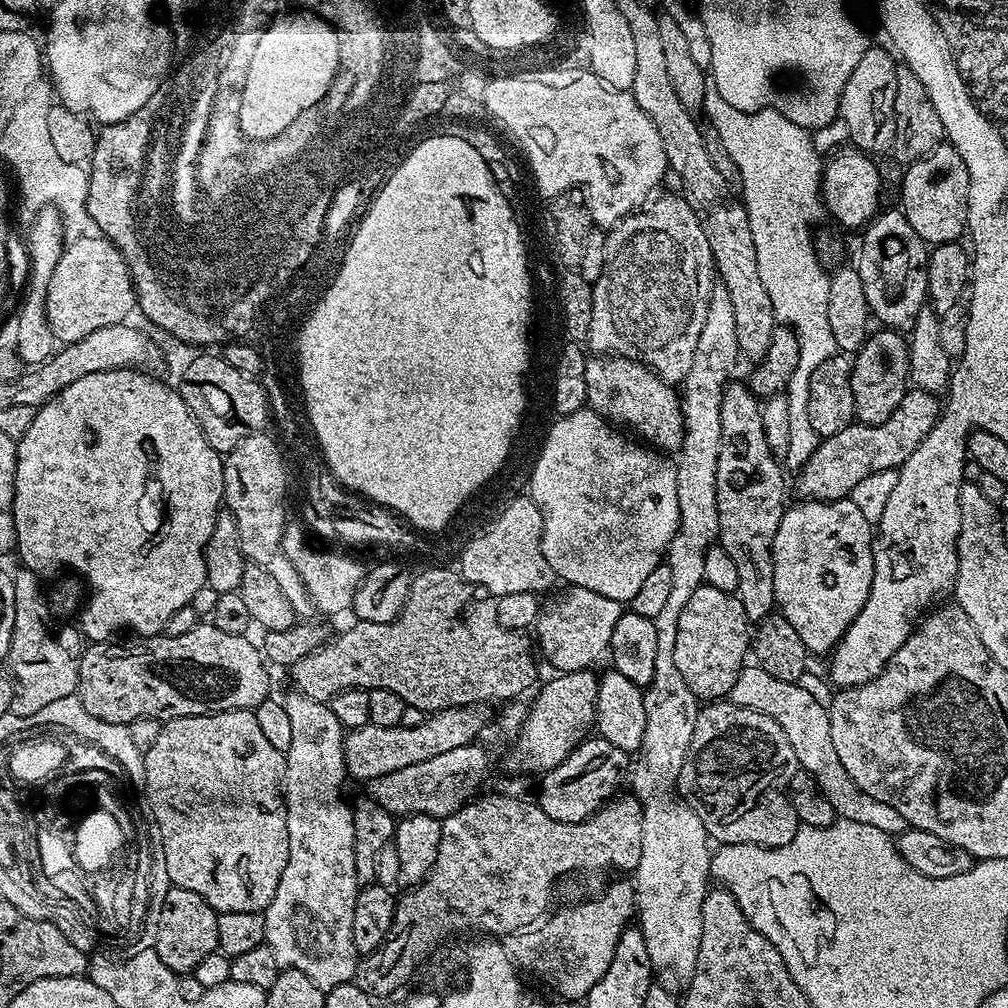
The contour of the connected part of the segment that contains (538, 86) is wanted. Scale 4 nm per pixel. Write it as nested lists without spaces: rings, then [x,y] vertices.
[[[587,67],[581,72],[539,68],[536,78],[523,78],[520,75],[517,80],[496,81],[488,88],[487,103],[488,108],[508,122],[519,137],[535,165],[536,177],[539,177],[539,186],[543,192],[552,193],[569,184],[583,184],[591,199],[588,209],[593,225],[601,230],[611,230],[632,212],[645,207],[657,191],[655,188],[663,182],[664,175],[669,175],[662,138],[658,138],[654,122],[650,122],[642,106],[638,106],[631,91],[612,89]]]

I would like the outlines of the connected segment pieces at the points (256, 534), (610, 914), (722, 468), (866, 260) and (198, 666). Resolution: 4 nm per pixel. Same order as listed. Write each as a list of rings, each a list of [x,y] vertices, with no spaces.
[[[267,431],[252,432],[223,457],[223,507],[234,514],[234,522],[238,522],[238,542],[245,561],[262,566],[266,574],[271,574],[278,581],[282,594],[286,594],[286,602],[294,606],[297,617],[304,618],[307,612],[313,611],[312,599],[308,597],[302,578],[298,578],[298,570],[294,570],[294,562],[290,562],[282,550],[286,523],[284,503],[288,500],[288,464],[284,461],[281,445],[268,435]]]
[[[627,879],[617,880],[620,881],[610,885],[597,900],[576,904],[565,912],[553,911],[535,926],[507,937],[508,954],[517,969],[521,973],[533,972],[546,987],[568,1000],[587,997],[598,978],[606,974],[618,938],[622,938],[625,928],[634,920],[636,889],[629,881],[628,884],[624,881]]]
[[[747,383],[724,385],[722,394],[722,450],[718,450],[719,547],[730,554],[738,570],[735,595],[742,602],[749,622],[767,618],[776,608],[774,594],[774,562],[772,543],[778,534],[778,522],[784,517],[784,472],[781,461],[766,446],[766,430],[762,430],[762,404]]]
[[[881,211],[863,229],[858,267],[869,313],[875,319],[877,316],[885,329],[904,334],[915,327],[919,311],[928,300],[929,249],[924,240],[914,234],[914,226],[910,226],[903,211],[895,211]]]
[[[210,622],[197,623],[181,636],[141,636],[125,644],[92,642],[85,652],[79,653],[80,687],[78,695],[82,706],[94,718],[115,724],[133,724],[138,718],[154,718],[161,722],[175,716],[201,716],[207,712],[225,712],[235,708],[255,710],[263,700],[269,699],[269,665],[261,649],[248,641],[247,635],[225,634]]]

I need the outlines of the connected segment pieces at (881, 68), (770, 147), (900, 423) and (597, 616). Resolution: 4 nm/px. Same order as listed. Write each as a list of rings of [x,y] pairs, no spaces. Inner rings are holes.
[[[869,46],[862,54],[846,90],[842,90],[839,117],[844,119],[849,131],[848,139],[857,149],[868,154],[875,154],[891,149],[896,133],[896,115],[894,114],[894,94],[898,90],[896,81],[897,57],[887,47]],[[885,48],[885,49],[884,49]],[[888,52],[889,53],[888,53]]]
[[[711,82],[706,86],[702,112],[712,119],[709,120],[711,127],[718,130],[722,146],[726,146],[730,158],[734,158],[734,166],[738,166],[738,192],[750,218],[750,234],[754,234],[754,250],[758,254],[758,275],[762,277],[762,286],[766,286],[766,294],[770,294],[770,306],[774,306],[777,321],[783,327],[791,328],[800,343],[798,366],[786,389],[788,409],[790,412],[800,412],[800,404],[806,399],[806,390],[810,386],[814,370],[818,370],[826,358],[835,356],[838,352],[834,333],[830,330],[830,317],[826,314],[830,306],[829,273],[816,255],[814,231],[812,232],[812,223],[815,222],[816,215],[822,212],[822,154],[815,149],[809,129],[790,122],[790,118],[778,114],[778,110],[773,108],[761,108],[758,112],[738,110],[730,106],[722,94],[718,94],[718,86]]]
[[[913,387],[898,402],[898,410],[881,424],[847,424],[838,434],[825,436],[817,443],[810,458],[795,473],[797,497],[809,500],[843,500],[851,497],[854,486],[878,470],[899,469],[922,446],[922,438],[940,419],[942,404],[935,395]]]
[[[567,585],[541,605],[534,625],[534,636],[541,655],[561,672],[581,672],[589,669],[603,653],[609,651],[615,623],[624,611],[619,600],[597,594],[586,587]]]

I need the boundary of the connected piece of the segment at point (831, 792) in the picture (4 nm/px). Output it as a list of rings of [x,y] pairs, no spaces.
[[[746,666],[734,682],[730,700],[743,708],[758,710],[758,714],[766,714],[766,718],[774,718],[774,722],[782,726],[782,734],[786,734],[786,738],[790,738],[790,746],[794,746],[800,768],[814,778],[818,790],[826,794],[839,819],[874,826],[890,837],[903,832],[906,827],[904,816],[898,814],[894,806],[886,806],[886,802],[870,798],[870,794],[866,794],[850,774],[846,774],[846,766],[842,766],[842,758],[838,758],[838,750],[834,750],[834,742],[830,742],[828,709],[823,703],[820,705],[819,698],[810,689],[803,686],[800,682],[774,678],[760,667]]]

